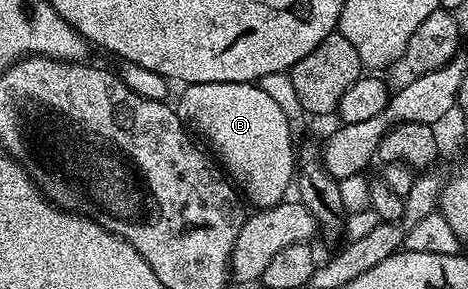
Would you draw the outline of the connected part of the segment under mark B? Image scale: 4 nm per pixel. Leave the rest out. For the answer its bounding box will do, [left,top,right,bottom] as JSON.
[174,81,298,210]

